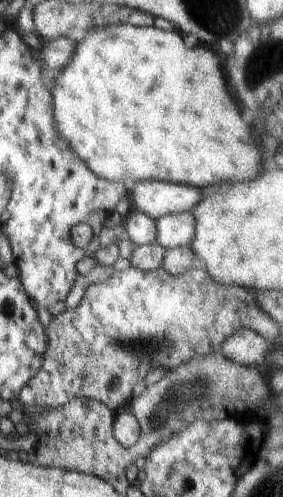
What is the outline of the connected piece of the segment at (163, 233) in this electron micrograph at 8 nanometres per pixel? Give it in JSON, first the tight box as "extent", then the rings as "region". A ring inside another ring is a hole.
{"extent":[155,212,195,250],"region":[[[190,212],[162,216],[155,221],[157,226],[157,243],[165,250],[190,246],[195,236],[195,218]]]}

